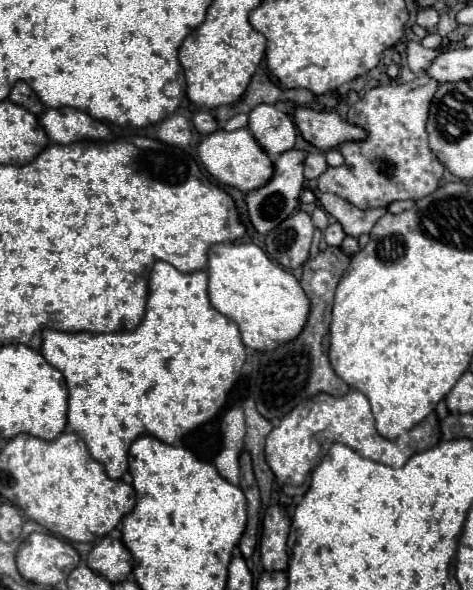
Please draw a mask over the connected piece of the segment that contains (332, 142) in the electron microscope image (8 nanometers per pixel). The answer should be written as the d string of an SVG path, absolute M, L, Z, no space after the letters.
M298 107L292 115L300 135L320 151L334 149L344 141L366 139L362 127L350 125L338 117L336 111L314 111L308 107Z

